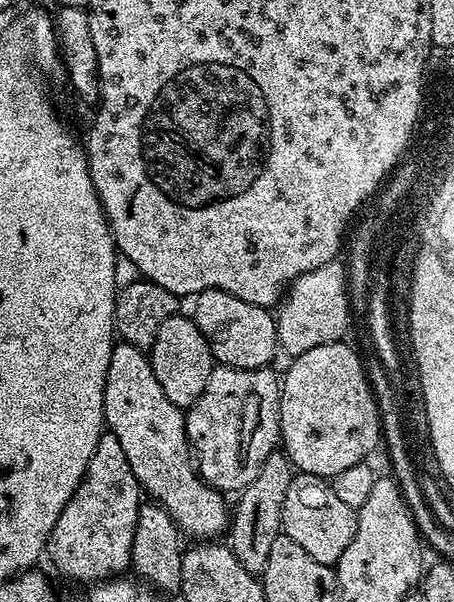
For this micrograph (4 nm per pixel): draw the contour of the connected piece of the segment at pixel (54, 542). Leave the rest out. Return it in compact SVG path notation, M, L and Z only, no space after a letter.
M111 433L101 435L98 445L88 462L86 473L78 485L78 489L66 501L66 507L58 517L54 529L48 538L46 555L52 558L52 563L68 579L77 579L80 583L95 585L107 581L129 570L131 543L134 541L135 523L138 521L139 509L142 504L142 488L134 477L134 469L130 469L130 461L126 461L118 437Z

